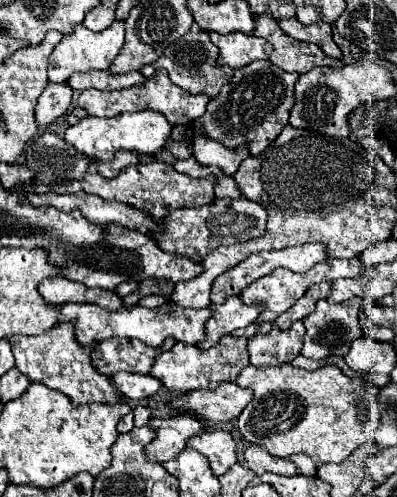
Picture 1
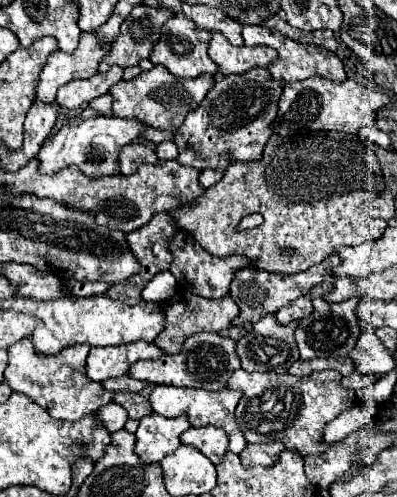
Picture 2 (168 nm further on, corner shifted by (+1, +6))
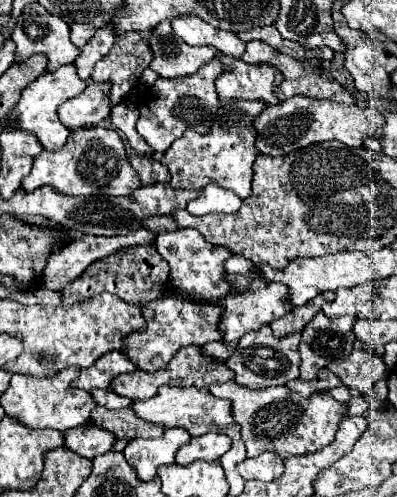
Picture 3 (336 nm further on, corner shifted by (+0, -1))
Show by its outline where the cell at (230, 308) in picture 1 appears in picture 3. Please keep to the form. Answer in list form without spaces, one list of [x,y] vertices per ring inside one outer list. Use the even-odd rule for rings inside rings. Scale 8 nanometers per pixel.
[[[163,296],[141,308],[141,314],[147,320],[145,332],[135,332],[123,342],[123,350],[131,360],[137,362],[139,370],[155,372],[169,364],[173,354],[181,346],[203,346],[213,340],[223,340],[223,332],[219,332],[219,318],[223,314],[223,306],[215,304],[197,304],[191,300],[175,298],[175,296]]]

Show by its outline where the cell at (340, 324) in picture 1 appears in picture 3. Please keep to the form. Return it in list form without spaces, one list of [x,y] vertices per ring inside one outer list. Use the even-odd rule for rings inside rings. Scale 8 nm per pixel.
[[[317,312],[301,332],[301,380],[313,380],[331,360],[343,360],[351,354],[355,342],[353,322],[355,318],[347,314],[327,318],[323,312]]]

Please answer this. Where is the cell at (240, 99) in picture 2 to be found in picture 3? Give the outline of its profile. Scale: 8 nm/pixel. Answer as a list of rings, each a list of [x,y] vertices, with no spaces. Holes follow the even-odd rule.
[[[229,100],[219,106],[207,134],[187,130],[161,158],[161,164],[171,172],[169,184],[173,188],[203,188],[209,182],[217,182],[221,188],[247,198],[251,194],[253,162],[259,156],[259,150],[255,148],[253,122],[265,108],[267,104],[263,104],[263,100]]]

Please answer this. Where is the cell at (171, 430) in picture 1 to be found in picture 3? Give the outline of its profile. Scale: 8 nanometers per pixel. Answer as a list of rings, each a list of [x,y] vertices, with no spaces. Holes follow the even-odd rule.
[[[167,428],[163,436],[153,440],[129,440],[123,454],[127,462],[137,470],[137,476],[141,480],[151,480],[161,464],[175,462],[175,452],[179,452],[179,448],[187,444],[187,440],[191,440],[191,436],[183,428]]]

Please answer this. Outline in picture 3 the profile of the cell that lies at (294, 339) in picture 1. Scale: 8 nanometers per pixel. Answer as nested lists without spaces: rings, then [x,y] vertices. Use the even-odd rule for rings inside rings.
[[[265,324],[263,328],[249,332],[239,340],[233,356],[227,360],[227,366],[235,372],[235,382],[247,388],[263,390],[269,386],[281,386],[287,380],[293,380],[299,376],[299,362],[301,362],[299,350],[297,350],[299,340],[301,340],[299,332],[293,332],[291,336],[285,336],[285,338],[275,338],[271,328]]]

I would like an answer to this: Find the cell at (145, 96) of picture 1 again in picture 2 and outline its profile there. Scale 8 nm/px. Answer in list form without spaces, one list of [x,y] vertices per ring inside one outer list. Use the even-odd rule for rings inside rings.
[[[154,65],[150,71],[142,71],[136,79],[120,81],[118,85],[114,85],[114,89],[110,91],[110,95],[114,97],[112,111],[116,117],[136,119],[154,129],[176,131],[182,125],[186,113],[198,109],[200,101],[206,97],[212,85],[214,85],[214,75],[206,73],[194,79],[178,79],[162,65]]]

